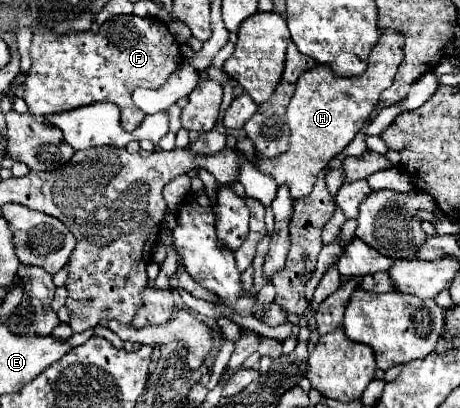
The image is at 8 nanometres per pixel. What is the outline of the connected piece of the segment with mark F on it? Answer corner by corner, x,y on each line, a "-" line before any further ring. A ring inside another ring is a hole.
115,16
101,24
99,32
93,34
69,30
65,34
57,34
49,28
35,28
33,42
31,42
31,70
25,80
25,102
29,106
29,114
33,116
47,116
55,112
73,110
79,106
95,104
95,102
113,102
121,110
121,126
125,132
133,132
145,118
145,114
133,104
131,94
137,86
143,88
159,88
165,84
171,72
179,68
181,62
181,48
173,34
167,30
165,22
157,18
141,18
141,16

